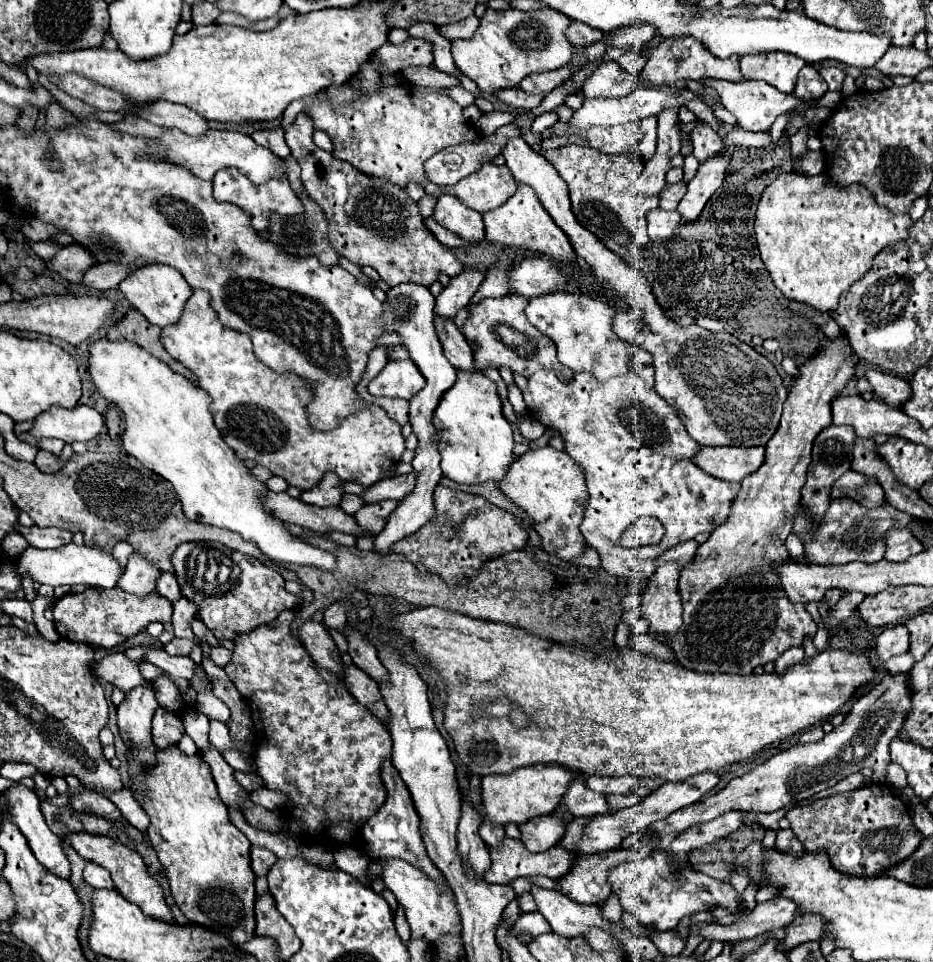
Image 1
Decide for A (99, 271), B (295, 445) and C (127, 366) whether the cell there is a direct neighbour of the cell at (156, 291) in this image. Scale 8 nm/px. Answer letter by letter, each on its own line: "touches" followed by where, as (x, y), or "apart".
A: touches (124, 278)
B: touches (181, 313)
C: apart

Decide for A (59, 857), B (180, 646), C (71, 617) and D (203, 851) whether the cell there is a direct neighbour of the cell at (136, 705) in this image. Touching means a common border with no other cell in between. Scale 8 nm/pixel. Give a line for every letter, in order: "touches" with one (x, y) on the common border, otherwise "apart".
A: apart
B: apart
C: apart
D: touches (141, 762)

